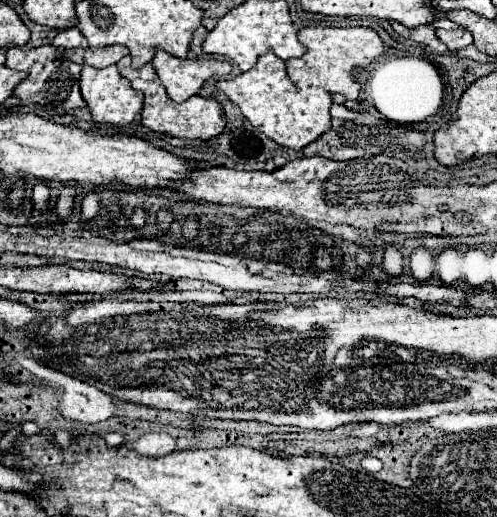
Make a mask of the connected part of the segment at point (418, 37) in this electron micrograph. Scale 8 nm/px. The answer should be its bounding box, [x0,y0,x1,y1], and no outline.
[391,23,447,53]

